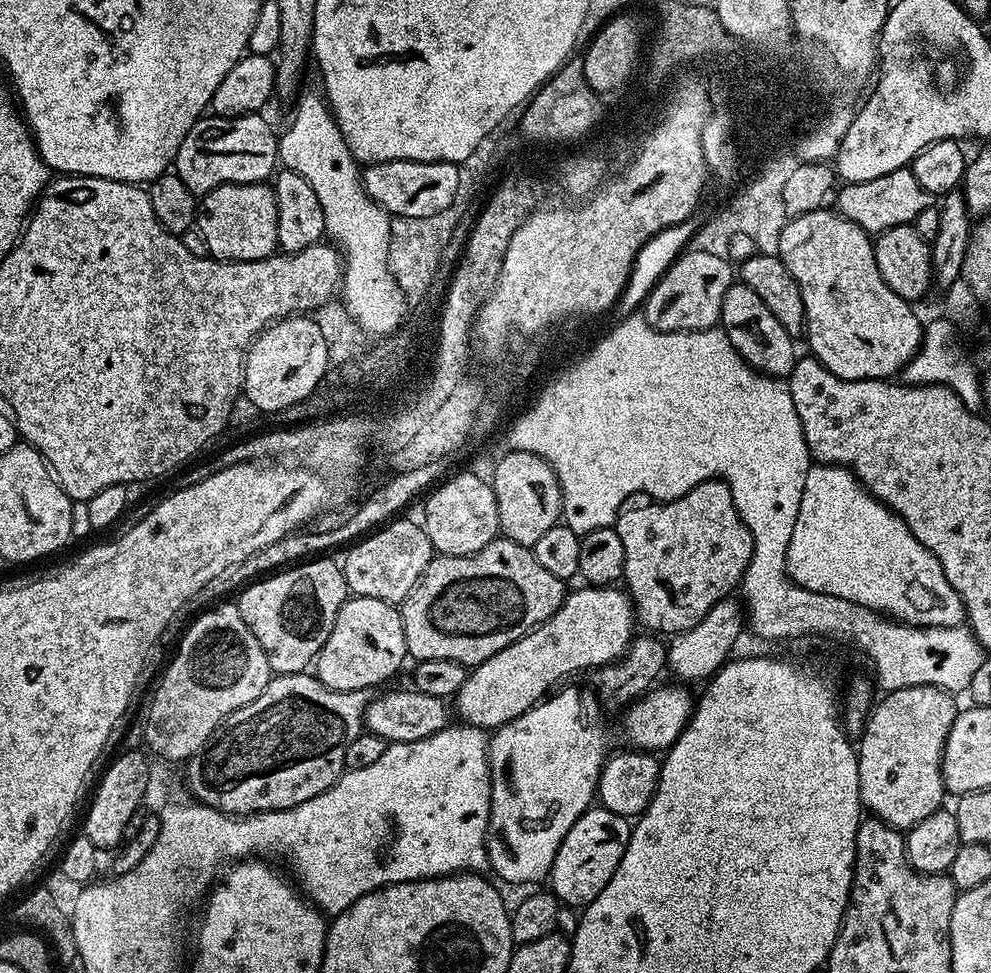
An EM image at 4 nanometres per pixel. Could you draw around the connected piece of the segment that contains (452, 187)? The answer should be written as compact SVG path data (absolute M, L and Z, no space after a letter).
M395 160L369 164L363 169L364 189L393 217L429 218L448 212L456 204L458 194L457 165L446 162L414 162Z

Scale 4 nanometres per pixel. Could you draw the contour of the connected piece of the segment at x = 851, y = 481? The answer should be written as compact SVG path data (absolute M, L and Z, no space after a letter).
M816 462L809 467L806 474L806 486L802 486L802 502L798 506L798 518L794 521L794 534L790 534L790 546L786 550L786 572L789 580L794 581L806 590L814 590L818 594L826 594L836 600L858 602L858 606L866 606L875 612L883 612L885 616L902 624L912 624L915 628L961 626L966 620L962 598L956 593L954 586L950 586L938 558L934 558L934 554L930 550L926 550L926 546L922 546L922 542L918 542L918 538L914 538L914 534L910 534L910 530L906 526L906 522L902 522L902 518L895 516L882 501L875 500L866 491L864 485L860 483L860 479L852 472L852 469L842 468L839 464Z

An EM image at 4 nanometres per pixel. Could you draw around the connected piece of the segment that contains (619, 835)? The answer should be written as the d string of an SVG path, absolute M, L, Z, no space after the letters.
M599 806L587 808L581 814L578 822L570 826L566 838L562 838L562 846L558 846L558 854L552 863L550 888L561 905L568 907L569 904L580 910L606 890L606 882L614 878L618 862L622 862L622 854L626 854L631 833L632 824L627 816L619 816Z

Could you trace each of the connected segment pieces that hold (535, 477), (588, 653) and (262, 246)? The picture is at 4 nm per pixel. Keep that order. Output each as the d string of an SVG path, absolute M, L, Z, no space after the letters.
M515 450L502 457L490 475L494 498L498 502L500 536L532 549L555 524L561 523L564 499L552 467L538 454Z
M580 586L577 592L569 591L562 606L549 620L542 622L535 630L518 638L510 646L498 650L498 654L486 658L486 662L471 669L466 682L462 684L462 690L458 690L454 698L455 715L457 712L461 716L459 719L473 728L495 730L509 724L511 720L526 714L526 710L545 699L557 685L564 682L559 680L566 679L571 672L587 673L617 660L634 639L632 624L634 628L634 609L623 587Z
M264 182L218 186L212 192L203 193L199 201L199 228L209 257L217 260L265 260L278 248L276 193Z

